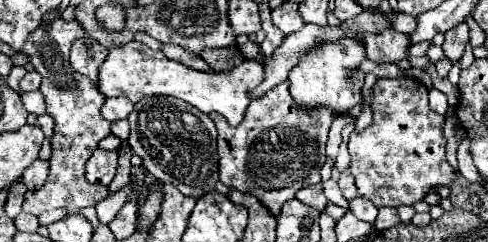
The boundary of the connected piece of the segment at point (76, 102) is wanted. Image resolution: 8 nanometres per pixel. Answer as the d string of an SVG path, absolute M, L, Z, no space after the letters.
M57 19L49 27L37 27L37 31L29 35L23 47L23 53L29 55L29 61L33 63L35 71L43 77L41 93L45 97L47 113L55 119L55 133L51 137L53 155L49 159L51 163L49 177L39 189L25 193L23 211L31 215L41 215L45 211L59 209L59 207L63 207L67 215L75 215L83 207L97 205L101 199L109 195L107 187L91 185L85 179L85 163L97 149L99 141L111 135L111 129L109 129L111 123L107 123L99 113L105 101L103 93L99 93L97 85L91 79L83 77L81 73L75 73L75 69L71 69L71 63L69 63L71 43L77 37L81 37L81 31L85 29L79 25L79 21Z

